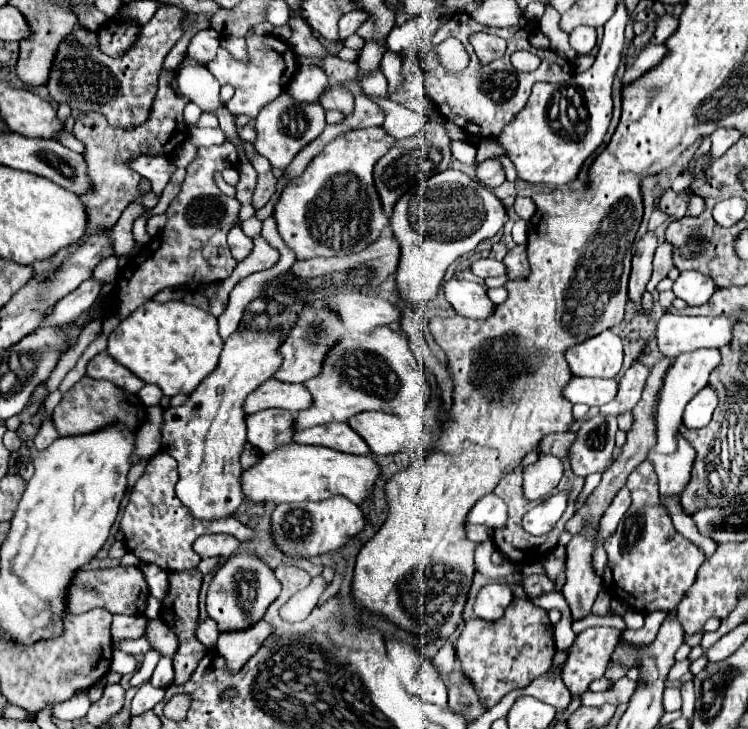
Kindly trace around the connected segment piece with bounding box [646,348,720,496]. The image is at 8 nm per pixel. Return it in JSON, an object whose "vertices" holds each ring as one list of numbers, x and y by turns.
{"vertices":[[702,348,702,350,694,350,694,352,678,356,664,376,664,382,662,382,662,388,660,388,658,400,656,400,656,412,654,412,656,444,654,444,654,448,650,448,650,452,646,456,646,460,652,462,656,474,658,474,662,496,680,496,682,488,690,480,690,468,692,468,696,452,690,446,690,442,686,442,680,434,682,412,684,412,684,406,708,384,708,376,718,364,720,364,720,352,716,348,710,348,710,350]]}

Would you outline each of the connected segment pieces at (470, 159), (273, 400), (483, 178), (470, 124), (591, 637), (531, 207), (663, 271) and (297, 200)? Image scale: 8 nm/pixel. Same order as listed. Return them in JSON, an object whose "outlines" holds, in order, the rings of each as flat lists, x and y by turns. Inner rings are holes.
{"outlines":[[[452,140,452,156,464,164,474,166,474,158,476,158,476,146,470,142,462,142,462,140]],[[266,380,262,388,256,388,244,404,246,414,254,414,266,408,284,408,290,412,300,412,310,406,310,392,304,384,286,384,280,380]],[[484,160,478,168,476,168,476,178,480,180,480,184,484,184,486,188,496,188,500,186,506,176,504,176,504,170,500,166,500,162,496,160]],[[456,12,456,14,448,16,448,20,437,30,435,40,437,43,441,42,440,40,444,40,445,34,456,36,460,42,464,42,464,46,466,46,466,50,470,54,470,64,464,70,464,74,456,74,456,76,446,74,440,66,432,68,432,72,434,72,432,74,432,100,436,102,438,112,446,120,450,120,458,128,462,128,466,134,478,136,478,138,492,138,522,110,522,106,526,104,526,100,530,96,530,90,532,90,532,86,536,82,566,82,566,80,570,80,572,78,570,62,560,58,552,50,534,48,528,42,528,36,530,36,532,30,534,30,534,20,526,20,524,14,520,16,520,22,516,26,508,26,508,28,492,28,492,26,478,24,466,12],[484,30,490,32,490,34,496,34,496,36,500,36,500,38,504,38,508,42,506,54,502,58,498,58,498,60,492,60,490,64,480,64,478,56,474,54,474,50,472,50,472,46,468,42,468,36,472,32,484,32],[516,50,530,50,532,54,540,56,540,60,542,60,540,68,534,70,534,72,526,72,526,74,518,72,510,62,510,56]],[[588,628,579,633,578,642,570,646,568,660,562,668,566,686,588,688,592,680,602,678,618,636,620,632,614,628]],[[527,197,516,198,513,208,517,215,526,221,529,221,536,211,536,206,533,200]],[[660,244,656,248,656,254,654,254,654,270,652,270,652,278,648,282,648,290,652,292,656,288,656,284,666,278,666,274,674,268,674,262,672,262,672,246,670,244]],[[382,126,350,130,326,144,304,174,284,188,274,218,296,260,360,252,382,234,388,220,374,188,372,168,394,144,396,138]]]}

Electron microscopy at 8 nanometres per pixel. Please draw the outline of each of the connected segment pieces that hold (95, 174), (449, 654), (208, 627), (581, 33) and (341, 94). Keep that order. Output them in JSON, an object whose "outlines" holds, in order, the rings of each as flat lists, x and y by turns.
{"outlines":[[[184,58,175,70,162,70,159,77,159,88,152,104,152,112,148,122,136,130,124,130,118,126,110,126,102,114,80,114,74,124,74,136,84,144,84,160,86,160,86,174,90,176,94,188,82,194,82,204,86,208,86,232,78,244,70,244,70,248,62,248,62,252,50,256,50,260,38,260,38,264,30,264,34,268,34,276,46,276,46,272,54,272,66,256,78,246,82,246,94,232,106,232,116,224,122,210,138,196,138,180,140,174,128,168,128,160,140,154,164,154,172,156,174,148,188,138,188,128,182,120,182,110,188,104,188,98,182,96,177,86,177,73,180,66,195,65,194,60]],[[442,646,440,650,438,650,438,654,434,656,434,660,436,660,436,664,440,666,440,674,442,674,442,678,446,680,446,676,450,674,450,670,452,670,452,666,454,666,454,658,456,658,456,652,454,652,454,648,446,648,446,646]],[[204,620,200,626,198,626,198,630,196,630,196,636,198,636,198,640,206,646,206,648,214,648,216,646,216,640,218,640,218,626,214,624,214,620]],[[574,28,570,32,570,46,578,52,578,54,590,54,596,46,596,30,594,28]],[[332,84,332,88,328,88,328,92,326,92,326,96,322,96,320,104,324,110,338,110,344,116,350,116,350,112,354,110,352,94,344,88,338,88,338,84]]]}

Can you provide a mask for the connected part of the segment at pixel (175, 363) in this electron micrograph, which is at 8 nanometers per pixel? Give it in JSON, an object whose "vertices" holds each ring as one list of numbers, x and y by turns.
{"vertices":[[148,300,138,310,134,310,128,318,124,318,116,330,108,336,108,354,128,368,132,374,142,378,146,384,156,384,166,396,174,394,192,394,196,386,216,368,218,356,222,352,222,338,218,336,218,322,212,314,204,312,202,308,190,306,186,302,156,302]]}

